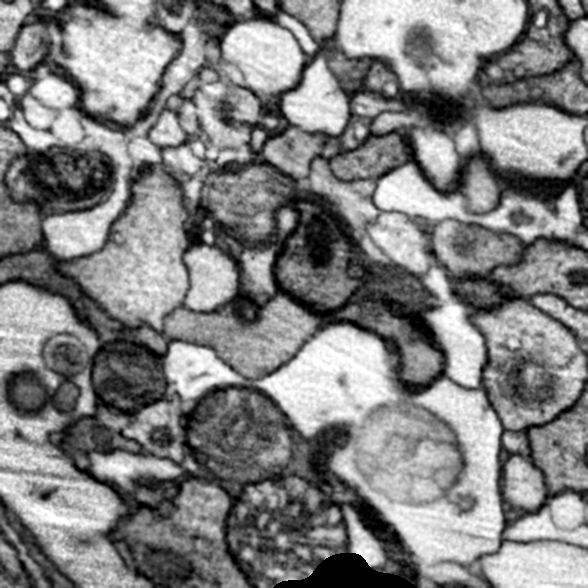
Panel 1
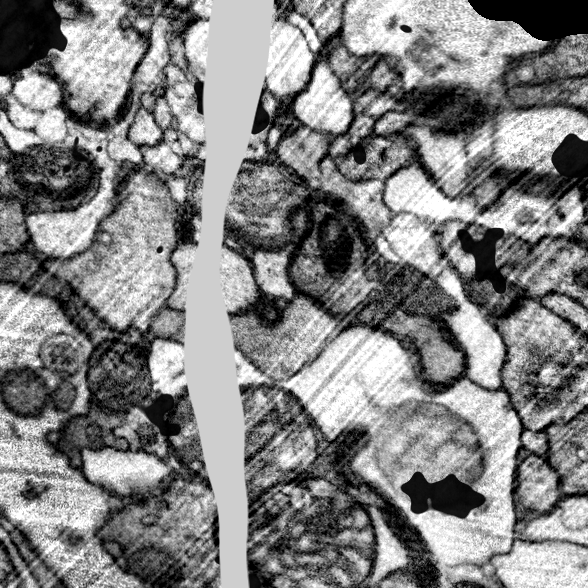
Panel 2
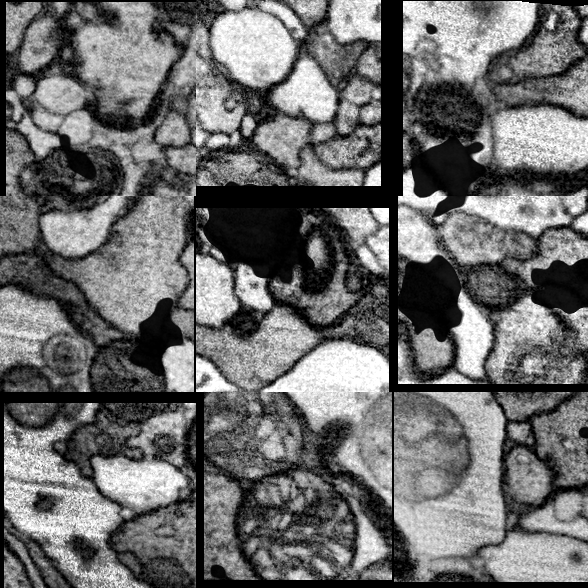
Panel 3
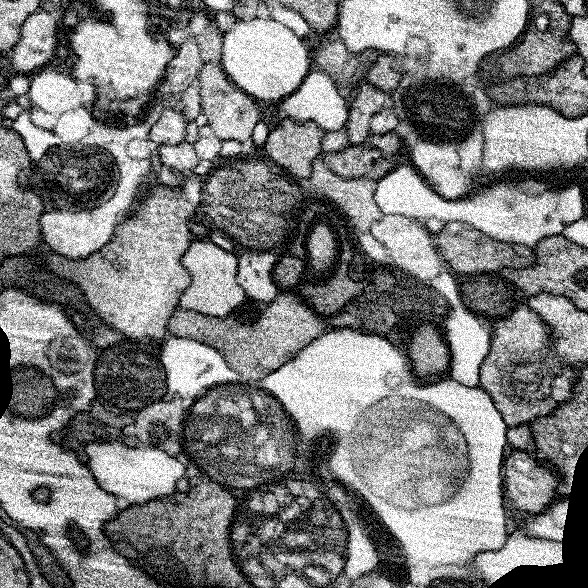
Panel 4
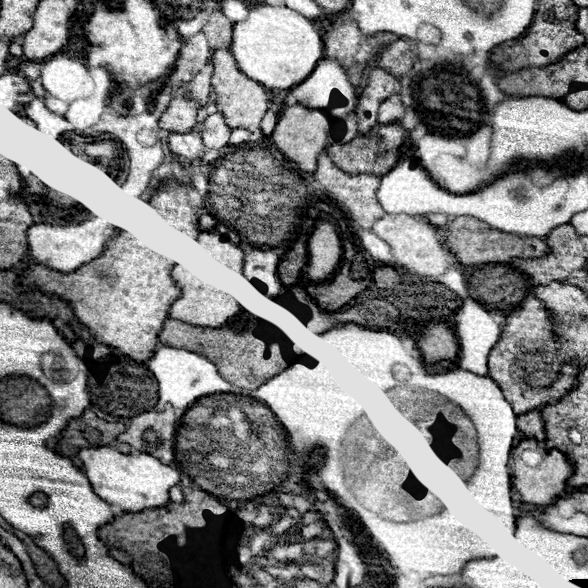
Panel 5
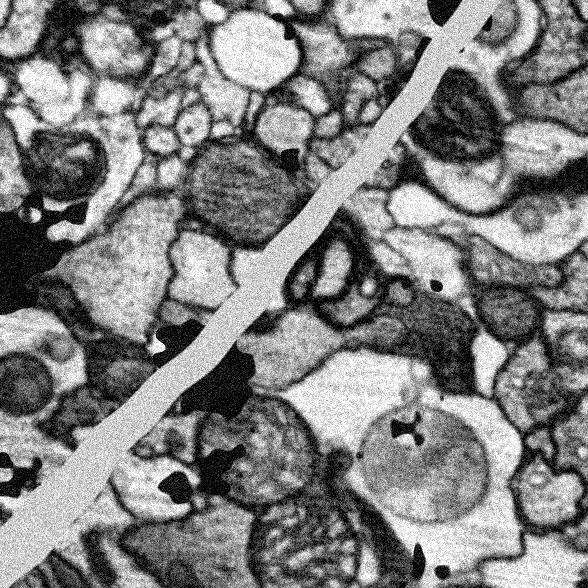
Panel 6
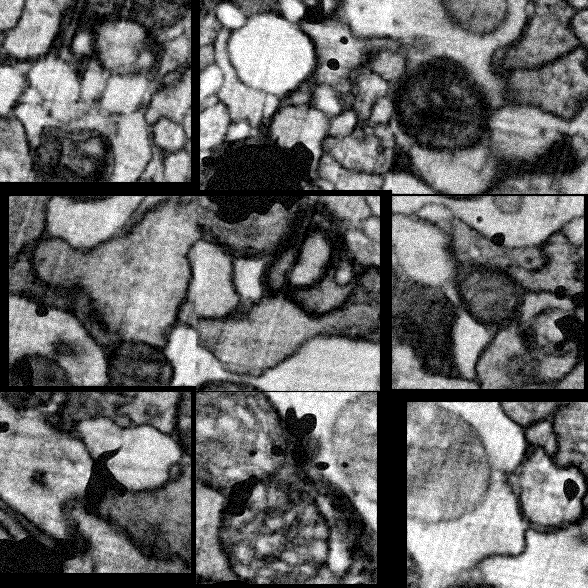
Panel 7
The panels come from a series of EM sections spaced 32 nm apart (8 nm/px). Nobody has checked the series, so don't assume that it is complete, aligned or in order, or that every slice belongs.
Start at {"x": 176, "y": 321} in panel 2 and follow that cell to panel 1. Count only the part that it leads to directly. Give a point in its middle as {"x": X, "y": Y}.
{"x": 284, "y": 325}

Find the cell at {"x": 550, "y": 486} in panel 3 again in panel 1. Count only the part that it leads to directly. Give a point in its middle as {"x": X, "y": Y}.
{"x": 526, "y": 487}

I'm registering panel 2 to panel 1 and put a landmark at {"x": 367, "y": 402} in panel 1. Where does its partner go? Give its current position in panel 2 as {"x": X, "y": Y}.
{"x": 386, "y": 403}

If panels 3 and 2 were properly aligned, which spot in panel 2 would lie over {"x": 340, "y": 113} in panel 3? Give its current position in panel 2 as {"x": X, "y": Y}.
{"x": 354, "y": 123}

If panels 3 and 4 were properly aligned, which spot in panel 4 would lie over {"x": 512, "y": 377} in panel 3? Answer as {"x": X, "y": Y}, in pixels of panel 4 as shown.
{"x": 506, "y": 385}

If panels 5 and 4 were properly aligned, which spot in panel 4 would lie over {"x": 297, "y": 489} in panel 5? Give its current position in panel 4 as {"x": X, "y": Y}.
{"x": 307, "y": 477}

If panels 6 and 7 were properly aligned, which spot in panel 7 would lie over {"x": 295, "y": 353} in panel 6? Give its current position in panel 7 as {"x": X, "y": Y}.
{"x": 269, "y": 340}

